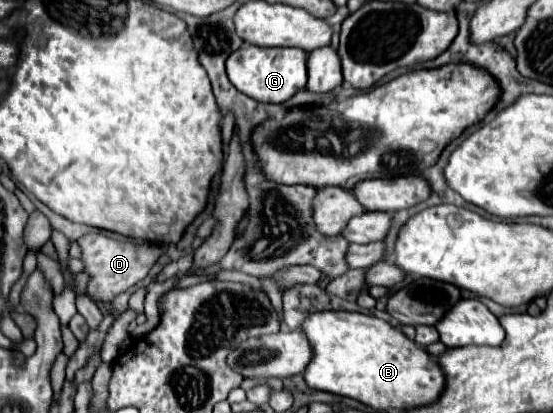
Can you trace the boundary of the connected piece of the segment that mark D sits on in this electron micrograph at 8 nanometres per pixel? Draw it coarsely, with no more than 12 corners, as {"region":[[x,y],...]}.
{"region":[[81,237],[87,295],[111,301],[149,273],[161,245]]}

